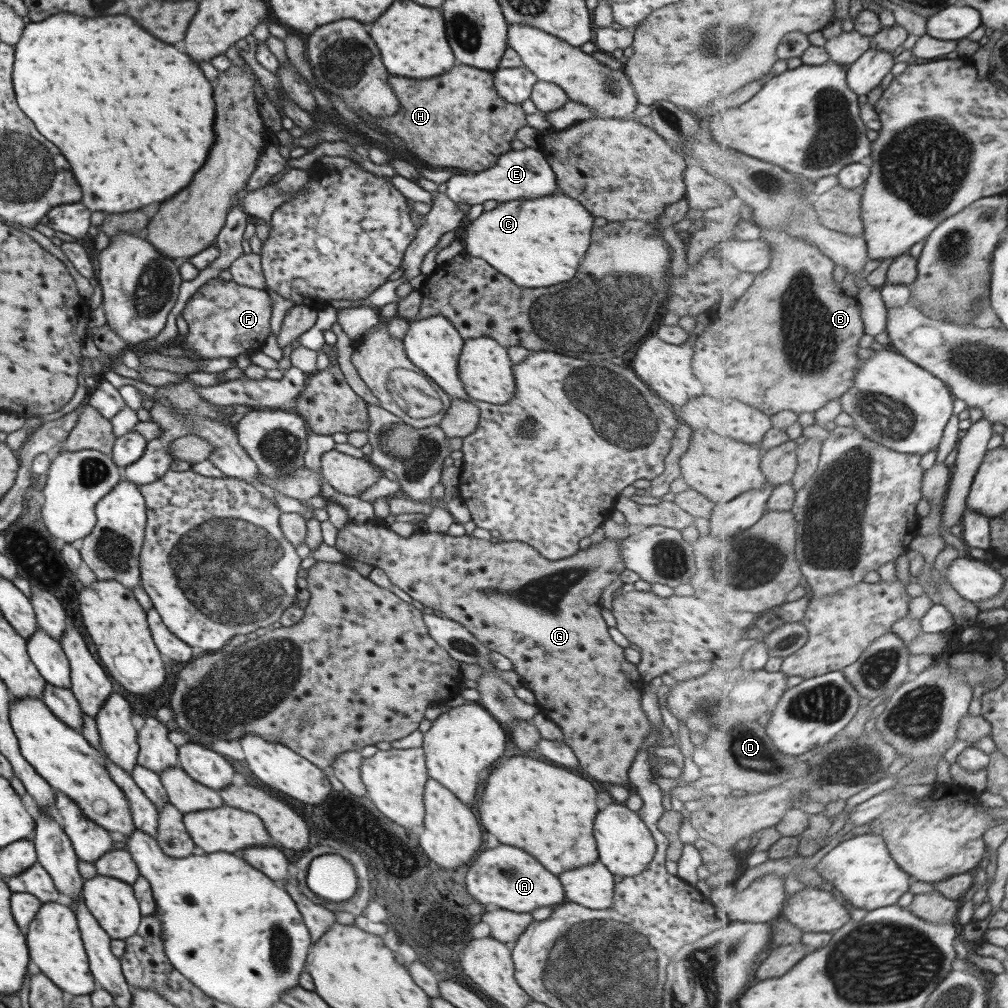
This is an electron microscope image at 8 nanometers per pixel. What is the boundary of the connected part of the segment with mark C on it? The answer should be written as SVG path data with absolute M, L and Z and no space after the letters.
M558 191L529 200L497 203L493 209L483 211L473 221L469 221L462 239L465 242L465 252L484 260L513 284L525 288L548 287L575 276L579 260L583 258L583 252L590 243L592 218L592 214L578 200Z

